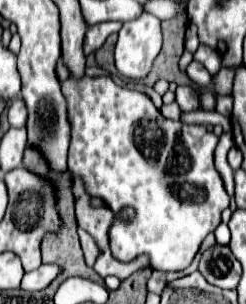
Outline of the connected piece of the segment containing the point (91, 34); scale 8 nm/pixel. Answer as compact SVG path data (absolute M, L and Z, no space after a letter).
M105 21L105 23L99 23L99 25L91 25L87 29L87 35L85 35L85 55L93 53L95 49L99 49L105 39L111 35L111 33L117 33L121 29L121 23L119 21Z

